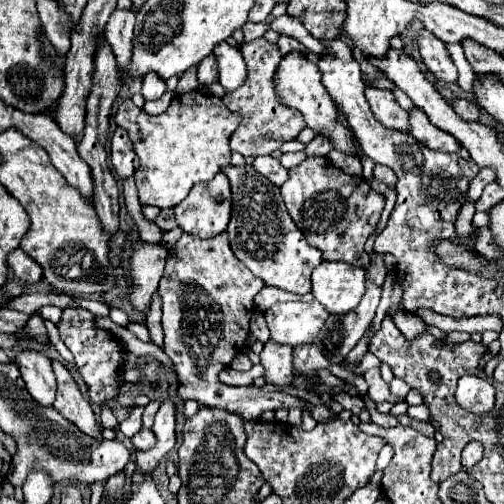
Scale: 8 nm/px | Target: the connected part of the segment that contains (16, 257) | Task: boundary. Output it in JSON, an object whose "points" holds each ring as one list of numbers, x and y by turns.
{"points":[[15,249,7,257,7,263,13,269,15,277,21,279,23,283,37,283,41,279,41,275,43,275,43,269,23,249]]}

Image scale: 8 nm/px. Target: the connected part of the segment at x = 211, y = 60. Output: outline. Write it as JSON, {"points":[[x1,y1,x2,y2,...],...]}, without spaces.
{"points":[[213,55,205,57,205,61,201,61,199,65,199,71,197,71,197,77,199,77,199,83,203,85,209,85,209,83,215,83,219,79,219,71,217,71,217,61]]}

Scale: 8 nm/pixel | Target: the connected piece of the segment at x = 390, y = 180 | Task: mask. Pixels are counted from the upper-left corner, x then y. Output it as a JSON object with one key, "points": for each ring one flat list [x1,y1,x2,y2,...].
{"points":[[375,165,375,171,373,171,373,173,375,173,375,179,387,183,389,187,395,187,397,175,393,173,393,169,389,169,389,167,385,167,385,165]]}

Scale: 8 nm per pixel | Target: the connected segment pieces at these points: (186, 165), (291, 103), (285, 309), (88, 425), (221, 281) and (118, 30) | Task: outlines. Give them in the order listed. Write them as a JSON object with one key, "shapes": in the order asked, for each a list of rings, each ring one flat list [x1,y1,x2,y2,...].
{"shapes":[[[197,89,175,95,167,111,155,117,125,99,117,109,115,123,129,133,133,151,141,161,133,175,141,205,169,209,185,199,193,185,211,181,223,167,231,165,229,137,239,127,241,115,229,111,219,97]],[[291,51,291,53,283,55,283,59,281,59,281,63,279,63,277,71,275,71,273,81,275,81,275,93,277,93,277,97,279,97,279,101,283,105,301,111,311,129,319,131,325,137,331,137,335,149,355,155,355,143,353,143,351,129,343,127,343,125,339,125,335,121,337,119,337,109,335,109,333,99,329,97,327,89,321,83,321,71,319,71,317,63,307,61,299,51]],[[319,301,275,303,265,311,265,321,271,329,271,339,291,347,313,341,327,317,329,313,319,305]],[[53,361,53,371,57,375,57,399,55,399,55,409,65,417,69,419,77,429,81,429,81,433,93,437,95,441,101,441,101,425,97,423,95,415,93,415,93,409,91,409,91,403,81,395,75,379,69,375,69,371]],[[183,233,175,249,169,251,159,293,163,299,163,351,173,361,179,379,177,395,183,401,195,399,201,407,237,413,245,421,259,417,267,409,275,411,279,407,289,409,305,405,319,421,335,417,327,407,305,403,287,393,267,393,257,387,235,387,219,381,219,373,245,349,249,321,255,311,253,299,261,287,263,283,257,281,257,277,253,277,253,273,249,273,249,269,245,269,245,265,233,255,227,233,207,241]],[[115,9,105,25,105,39,109,41,115,53,117,67,121,73,129,71,133,55,133,29,135,29,135,13,121,9]]]}

